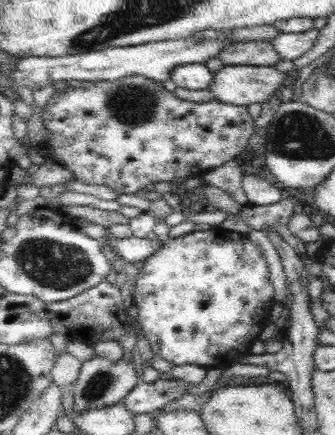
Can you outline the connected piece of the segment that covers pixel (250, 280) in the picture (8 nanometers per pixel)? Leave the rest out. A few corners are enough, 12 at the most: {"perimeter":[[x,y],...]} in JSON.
{"perimeter":[[247,234],[168,238],[134,281],[154,353],[228,369],[271,332]]}

